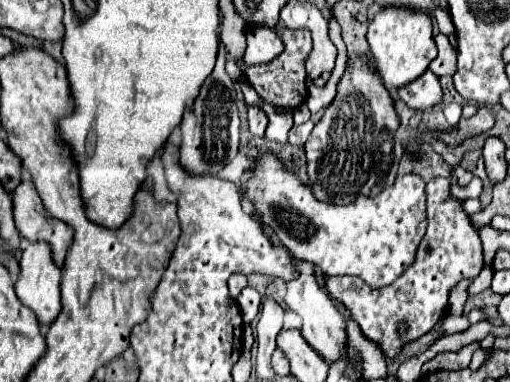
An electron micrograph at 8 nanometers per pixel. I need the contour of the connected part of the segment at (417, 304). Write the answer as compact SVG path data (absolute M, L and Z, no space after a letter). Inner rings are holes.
M433 178L427 184L427 222L429 222L427 234L421 240L415 262L393 284L385 288L371 288L369 284L365 284L361 278L355 278L355 276L325 276L325 288L329 296L349 310L349 316L359 324L363 336L373 340L387 360L393 360L407 342L413 342L421 338L423 334L431 332L433 326L447 314L449 290L465 278L477 278L477 274L483 268L483 248L481 248L479 234L471 226L469 216L461 210L461 204L449 198L449 186L451 184L447 178ZM401 324L407 326L407 332L403 334L399 332Z

